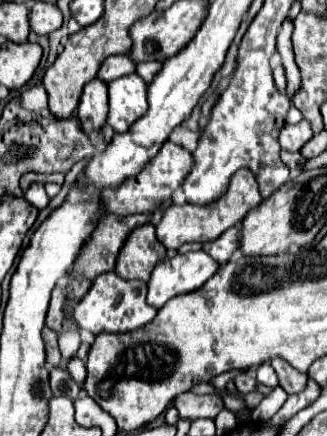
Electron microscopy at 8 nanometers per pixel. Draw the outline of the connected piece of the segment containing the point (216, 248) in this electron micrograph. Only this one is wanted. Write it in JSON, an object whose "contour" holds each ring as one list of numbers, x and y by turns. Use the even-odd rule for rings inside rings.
{"contour":[[239,224,229,228,227,232,223,232,217,240,209,242,209,254,217,262,227,262,231,258,231,254,237,250,237,244,239,244]]}

